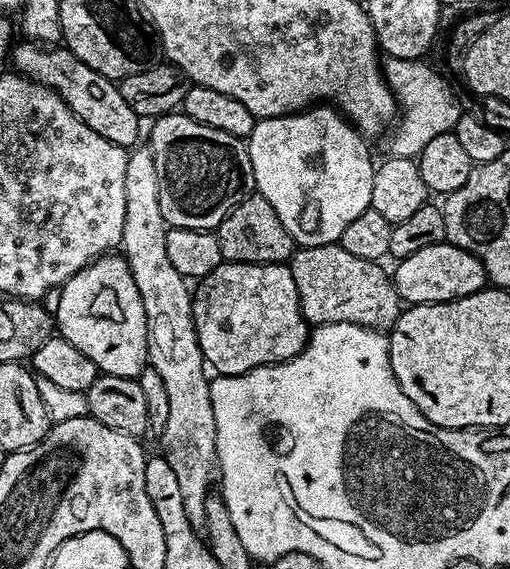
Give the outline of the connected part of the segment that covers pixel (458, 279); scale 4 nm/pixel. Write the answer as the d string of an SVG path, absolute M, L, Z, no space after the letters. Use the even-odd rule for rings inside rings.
M447 240L430 244L430 248L422 248L414 252L414 256L401 258L395 265L396 270L391 271L392 282L401 299L408 304L452 302L456 298L465 298L485 289L488 282L480 261L470 252L452 245Z

